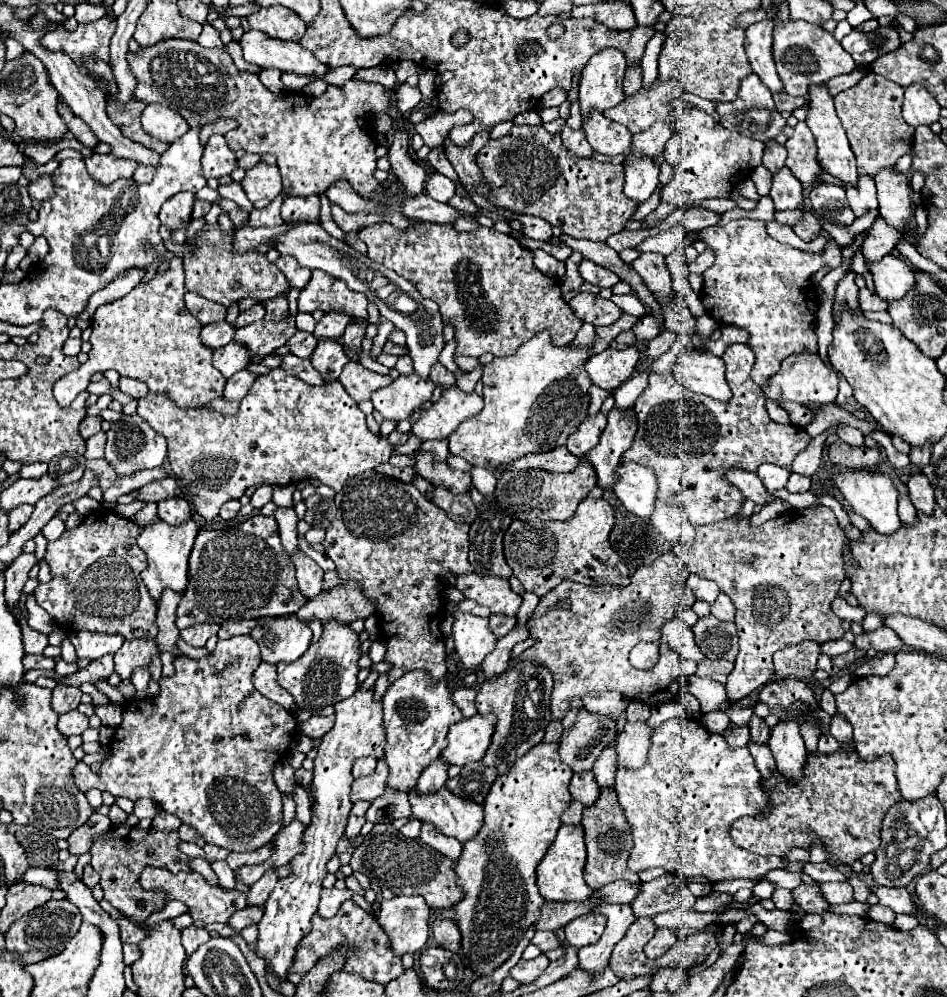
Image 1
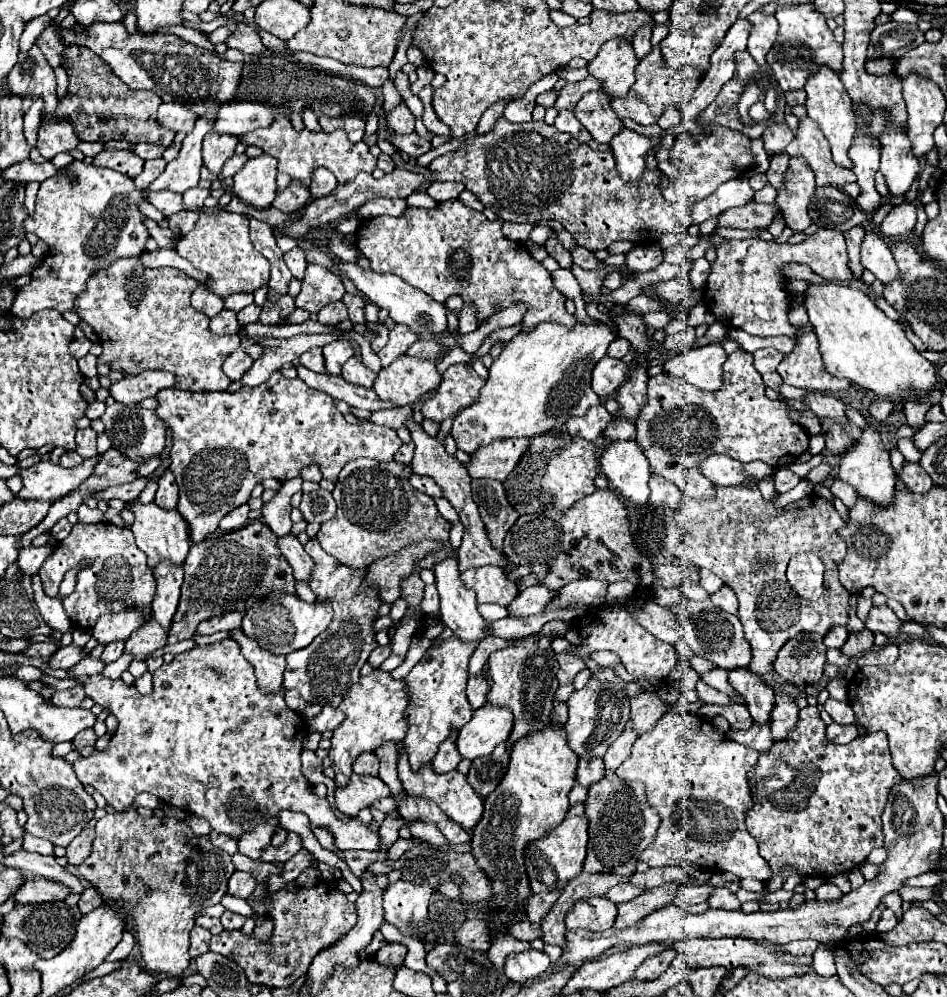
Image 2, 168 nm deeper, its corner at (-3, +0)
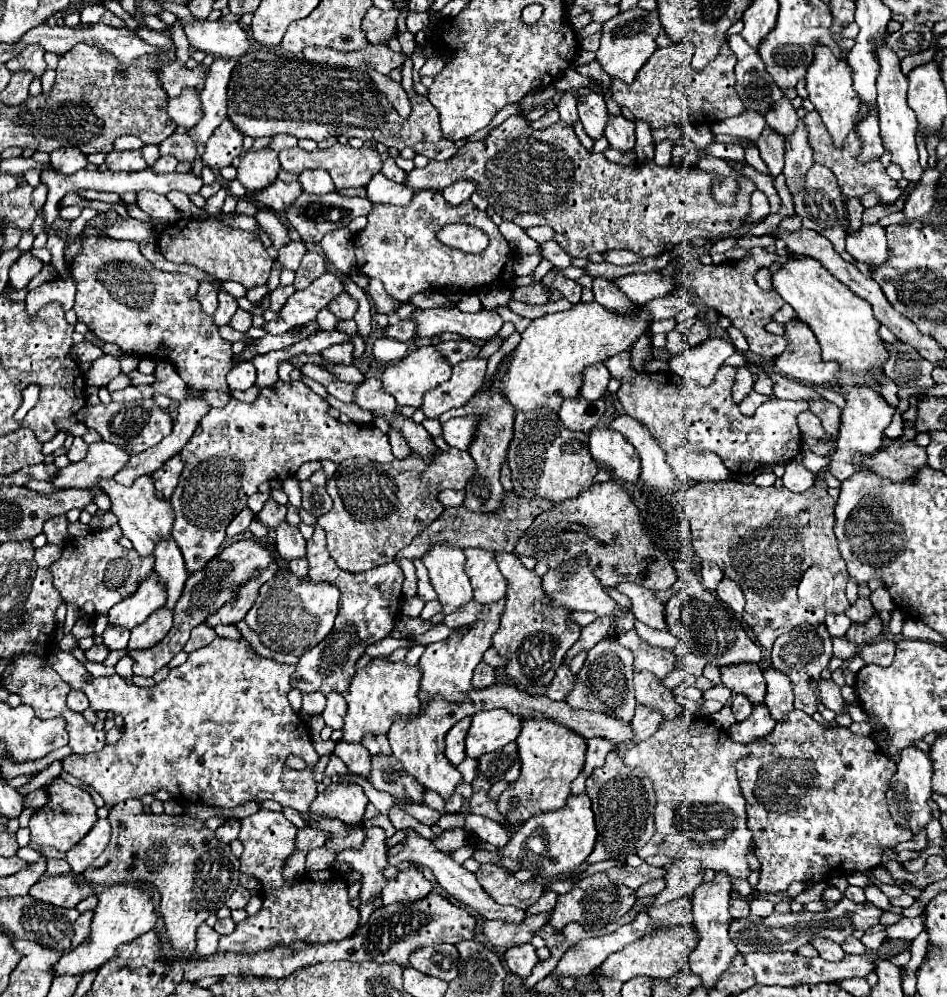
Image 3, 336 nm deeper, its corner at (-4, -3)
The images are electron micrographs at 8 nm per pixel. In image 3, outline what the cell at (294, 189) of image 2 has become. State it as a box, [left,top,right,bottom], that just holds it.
[254,179,302,213]

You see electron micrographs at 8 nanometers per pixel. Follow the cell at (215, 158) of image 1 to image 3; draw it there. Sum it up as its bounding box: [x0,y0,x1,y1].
[202,121,242,173]

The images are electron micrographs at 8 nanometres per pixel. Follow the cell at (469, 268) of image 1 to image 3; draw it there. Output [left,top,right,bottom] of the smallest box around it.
[354,191,516,303]

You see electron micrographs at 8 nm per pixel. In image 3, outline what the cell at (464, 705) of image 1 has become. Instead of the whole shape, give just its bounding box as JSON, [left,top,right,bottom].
[472,661,496,689]

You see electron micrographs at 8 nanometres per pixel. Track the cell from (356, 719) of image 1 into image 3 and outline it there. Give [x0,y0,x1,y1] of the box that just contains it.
[342,657,420,743]

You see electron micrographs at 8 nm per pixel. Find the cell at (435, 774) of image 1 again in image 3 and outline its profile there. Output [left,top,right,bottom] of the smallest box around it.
[446,717,470,765]

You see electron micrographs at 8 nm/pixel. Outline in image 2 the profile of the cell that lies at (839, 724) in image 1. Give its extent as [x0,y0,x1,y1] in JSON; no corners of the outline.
[823,698,855,724]

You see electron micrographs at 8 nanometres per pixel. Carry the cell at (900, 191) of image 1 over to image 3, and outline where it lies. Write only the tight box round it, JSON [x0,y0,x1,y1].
[878,41,922,181]

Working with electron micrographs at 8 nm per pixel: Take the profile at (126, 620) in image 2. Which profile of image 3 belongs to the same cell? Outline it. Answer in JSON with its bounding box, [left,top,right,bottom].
[108,573,164,629]

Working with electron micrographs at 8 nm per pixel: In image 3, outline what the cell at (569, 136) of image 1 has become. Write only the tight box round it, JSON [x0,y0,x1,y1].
[556,93,578,125]

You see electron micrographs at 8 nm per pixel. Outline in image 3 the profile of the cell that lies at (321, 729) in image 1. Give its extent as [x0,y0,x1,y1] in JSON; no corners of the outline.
[322,695,348,729]

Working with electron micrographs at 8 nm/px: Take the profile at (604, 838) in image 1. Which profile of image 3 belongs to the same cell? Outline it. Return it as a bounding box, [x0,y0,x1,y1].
[586,753,656,865]

